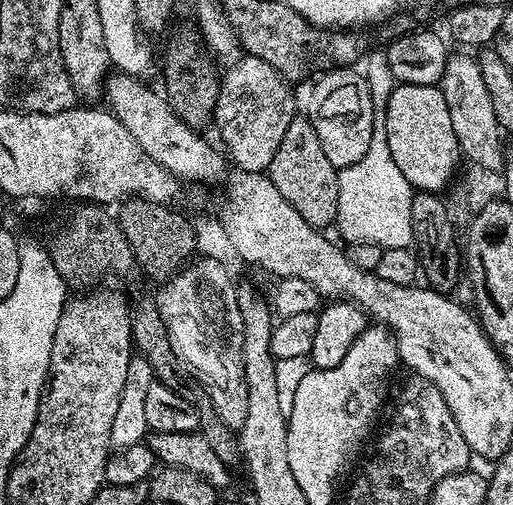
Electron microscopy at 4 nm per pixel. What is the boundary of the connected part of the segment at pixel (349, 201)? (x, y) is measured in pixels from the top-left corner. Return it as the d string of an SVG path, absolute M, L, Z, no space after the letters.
M379 59L376 65L365 69L365 76L373 99L373 139L369 139L369 151L365 151L357 163L339 170L337 230L347 243L380 245L379 237L383 237L387 229L399 229L399 225L407 225L407 188L412 185L394 163L389 143L386 142L386 107L397 86L393 71L386 60Z

